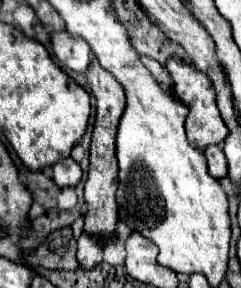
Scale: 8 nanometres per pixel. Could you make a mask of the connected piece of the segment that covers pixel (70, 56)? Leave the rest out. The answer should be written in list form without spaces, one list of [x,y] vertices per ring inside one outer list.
[[[63,31],[51,35],[51,45],[59,65],[75,73],[87,73],[93,61],[93,53],[85,41],[79,41],[77,37],[71,37],[67,31]]]

